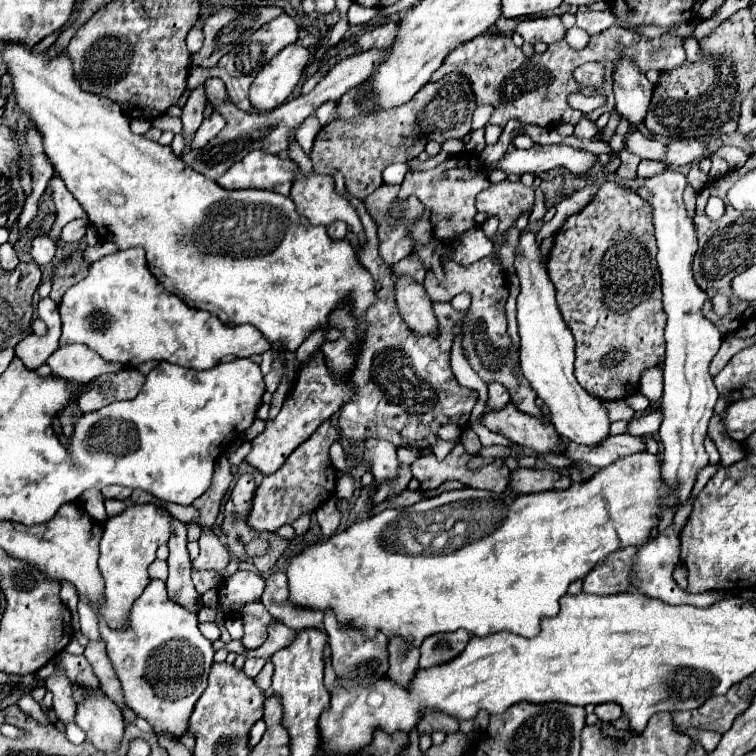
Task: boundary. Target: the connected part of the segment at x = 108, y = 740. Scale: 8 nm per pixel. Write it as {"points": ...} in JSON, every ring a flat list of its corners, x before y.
{"points":[[87,698,77,704,77,726,101,752,117,752,125,734,123,712,109,698]]}

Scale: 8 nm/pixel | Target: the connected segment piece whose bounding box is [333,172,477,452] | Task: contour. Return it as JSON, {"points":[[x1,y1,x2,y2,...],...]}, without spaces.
{"points":[[335,172,335,192,349,200,357,210,361,224,365,228,365,242,359,244,357,236,347,230,347,240,355,246,361,264,371,272,377,284,379,302,367,312,367,332,361,356,357,360,357,372,353,372,353,384,357,394,341,408,339,414,339,434,349,444,361,444,371,438,387,440,397,448,407,446,419,452,429,452,437,440,457,442,467,428,471,410,477,402,473,390,463,388,449,366,449,352,453,342,453,324,463,322,463,312,451,308,451,304,435,304,435,316,439,320,437,336,417,336,407,324,403,324,399,310,395,306,395,288,391,278,391,266,387,266,379,256,377,224,367,212,363,200,351,196,345,188,343,178]]}

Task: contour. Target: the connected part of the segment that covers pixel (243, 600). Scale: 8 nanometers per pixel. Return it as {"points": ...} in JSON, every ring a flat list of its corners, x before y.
{"points":[[237,570,235,574,231,574,231,578,227,578,220,588,220,597,225,596,222,608,230,614,230,603,235,606,245,606,251,602,259,602,261,594,265,590,265,578,261,578,261,574,257,572,249,572,249,570]]}

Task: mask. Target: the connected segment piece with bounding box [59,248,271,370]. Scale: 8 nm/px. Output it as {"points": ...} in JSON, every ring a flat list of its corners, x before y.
{"points":[[143,248,117,250,115,254,103,256,101,260,93,262,89,268,89,276,65,292,59,304,59,314,63,324,59,346,69,346,79,342,91,348,93,352,97,352,105,362,119,362,119,364,125,364,127,368,137,368,139,364,149,360,167,360,183,368,207,370,219,364,221,358,227,354,249,358,253,354,263,354,271,348,269,342,261,336,261,332,257,332,257,328,225,326,217,316,203,310,189,308,175,294,167,292,159,284,159,280,149,272]]}

